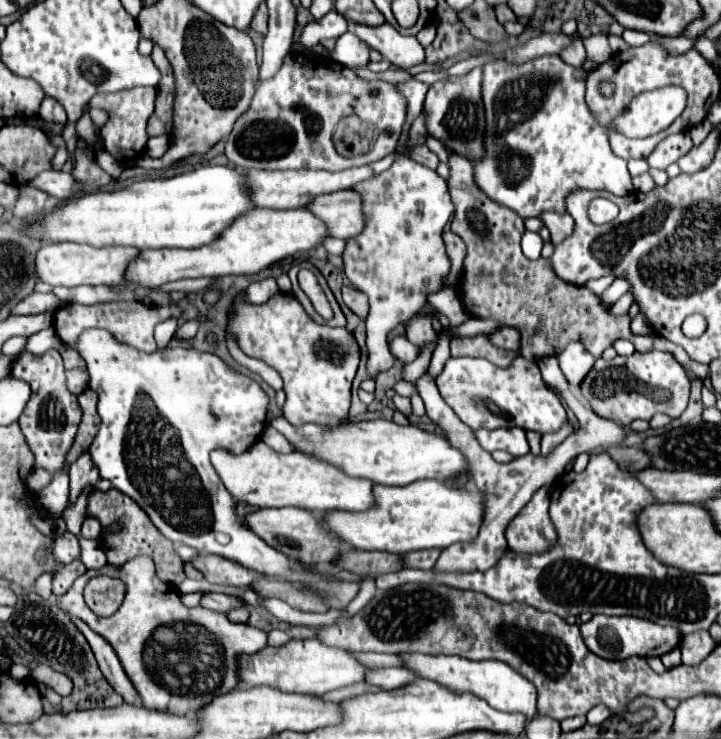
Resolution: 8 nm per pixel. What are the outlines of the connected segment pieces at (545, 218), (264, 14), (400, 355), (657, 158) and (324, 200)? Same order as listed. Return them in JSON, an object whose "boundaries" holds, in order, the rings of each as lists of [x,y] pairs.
{"boundaries":[[[[544,211],[544,213],[540,215],[540,221],[550,229],[552,243],[564,241],[564,237],[568,237],[568,233],[572,233],[572,229],[574,229],[574,221],[572,221],[570,213]]],[[[260,5],[260,9],[256,11],[256,17],[254,17],[254,21],[252,21],[250,27],[254,31],[262,33],[262,35],[268,33],[268,9],[266,9],[266,5]]],[[[396,335],[392,341],[390,341],[390,351],[392,351],[392,355],[396,357],[396,359],[400,359],[400,361],[404,361],[404,363],[410,363],[410,361],[414,361],[416,357],[418,357],[418,345],[414,345],[414,343],[410,343],[408,341],[408,337],[404,337],[404,335]]],[[[678,133],[672,137],[666,137],[656,151],[652,151],[652,157],[648,157],[650,167],[654,169],[666,169],[668,165],[676,163],[682,155],[686,155],[692,149],[692,139],[688,133]]],[[[358,191],[332,193],[332,197],[316,197],[316,201],[312,201],[312,205],[306,209],[312,209],[312,213],[316,213],[316,217],[322,221],[328,221],[328,225],[332,225],[332,235],[340,239],[356,237],[364,231],[366,225],[362,197]]]]}

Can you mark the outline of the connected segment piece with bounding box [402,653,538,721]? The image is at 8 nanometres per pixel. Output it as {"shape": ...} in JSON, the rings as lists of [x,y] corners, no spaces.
{"shape":[[[402,653],[404,665],[412,671],[416,671],[420,677],[430,679],[430,681],[440,681],[442,685],[448,685],[450,689],[462,691],[462,693],[476,693],[476,697],[484,697],[488,705],[496,707],[498,711],[508,711],[508,713],[524,713],[528,721],[532,719],[532,711],[536,711],[536,687],[526,681],[520,673],[516,673],[510,665],[504,661],[472,661],[464,657],[448,657],[448,655],[414,655],[414,653]]]}

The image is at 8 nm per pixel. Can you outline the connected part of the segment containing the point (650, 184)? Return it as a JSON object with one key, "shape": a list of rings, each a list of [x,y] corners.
{"shape":[[[644,173],[644,175],[640,175],[640,177],[634,177],[632,179],[634,181],[634,189],[636,191],[652,191],[654,187],[656,187],[656,183],[654,183],[654,179],[648,175],[648,173]]]}

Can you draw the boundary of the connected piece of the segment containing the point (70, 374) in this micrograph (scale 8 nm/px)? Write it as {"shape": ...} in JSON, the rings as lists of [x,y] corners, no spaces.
{"shape":[[[70,369],[66,371],[66,387],[70,393],[80,395],[82,391],[88,389],[88,371],[86,369]]]}

